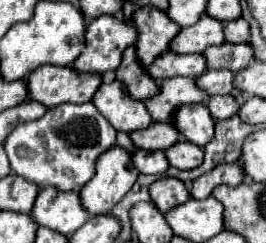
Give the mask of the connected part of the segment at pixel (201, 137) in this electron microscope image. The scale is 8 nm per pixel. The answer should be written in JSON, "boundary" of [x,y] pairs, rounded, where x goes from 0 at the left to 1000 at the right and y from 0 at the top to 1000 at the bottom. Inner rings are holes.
{"boundary":[[[756,424],[673,440],[650,473],[650,514],[711,588],[733,588],[748,605],[771,605],[771,588],[801,572],[808,498],[793,490],[786,449]]]}

